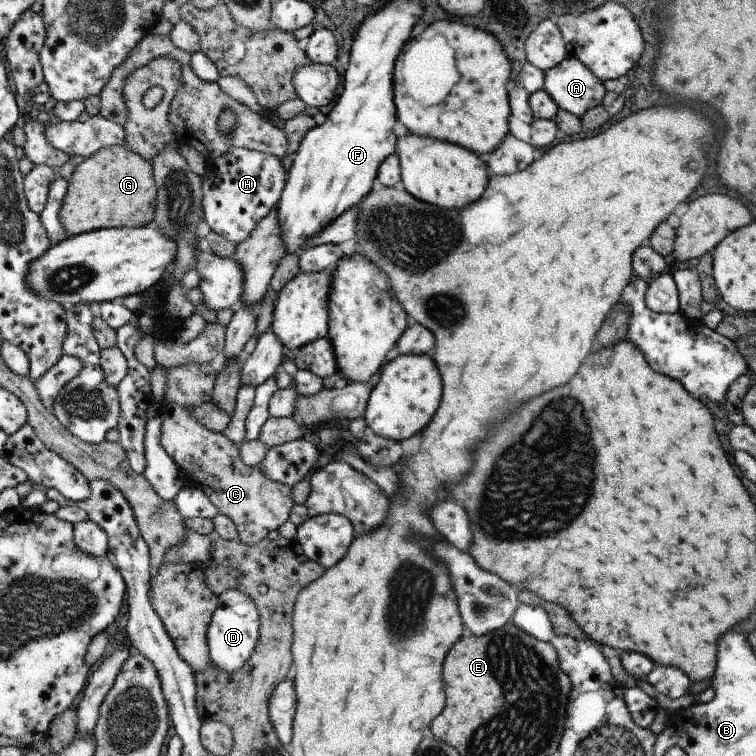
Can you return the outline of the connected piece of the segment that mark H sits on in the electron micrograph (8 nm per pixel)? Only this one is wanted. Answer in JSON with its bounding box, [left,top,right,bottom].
[201,148,287,245]

